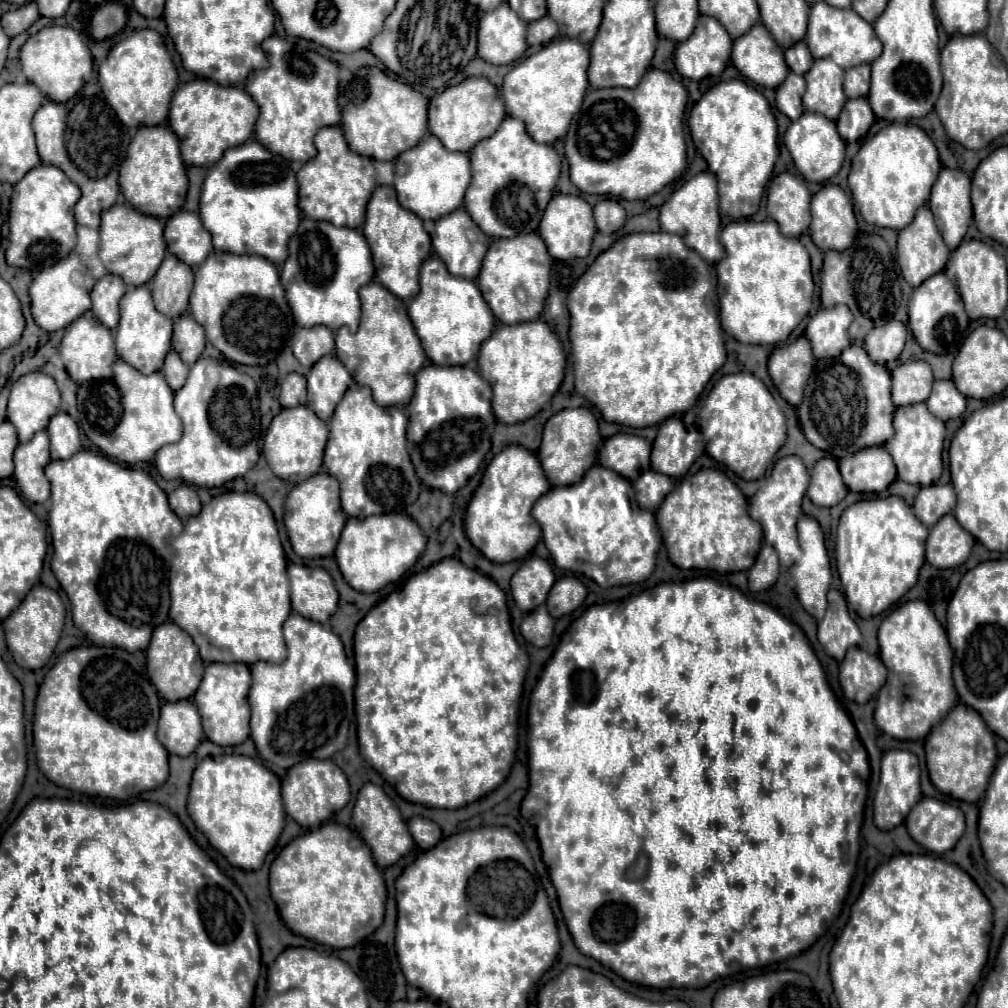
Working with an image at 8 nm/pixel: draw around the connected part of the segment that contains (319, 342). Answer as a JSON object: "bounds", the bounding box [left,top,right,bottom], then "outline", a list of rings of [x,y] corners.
{"bounds":[292,325,334,367],"outline":[[[324,325],[298,327],[292,337],[292,351],[302,365],[312,367],[320,357],[334,351],[334,333]]]}

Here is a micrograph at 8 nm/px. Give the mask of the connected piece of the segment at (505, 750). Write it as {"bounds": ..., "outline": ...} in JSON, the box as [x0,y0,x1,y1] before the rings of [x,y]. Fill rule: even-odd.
{"bounds":[354,557,528,809],"outline":[[[448,557],[440,563],[430,565],[428,569],[412,575],[404,587],[404,607],[372,607],[368,615],[358,623],[354,633],[354,659],[356,659],[356,719],[358,719],[358,745],[362,757],[410,803],[440,807],[440,809],[458,809],[464,807],[486,793],[494,791],[510,773],[516,745],[518,745],[518,701],[522,693],[522,683],[528,671],[528,653],[518,645],[512,633],[510,615],[472,615],[472,607],[506,607],[506,595],[500,587],[478,569],[462,565],[458,559]]]}

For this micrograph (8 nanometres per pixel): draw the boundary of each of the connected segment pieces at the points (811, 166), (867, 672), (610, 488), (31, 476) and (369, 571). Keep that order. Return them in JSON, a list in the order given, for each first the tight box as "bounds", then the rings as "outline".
[{"bounds":[784,113,844,183],"outline":[[[804,113],[798,121],[790,123],[786,133],[784,133],[784,145],[788,147],[796,169],[802,173],[802,177],[806,181],[812,183],[822,183],[828,181],[830,177],[834,177],[844,161],[844,139],[840,139],[838,131],[836,131],[836,123],[830,119],[824,119],[824,115],[816,115],[816,113]]]},{"bounds":[840,647,886,703],"outline":[[[850,647],[840,663],[840,685],[844,695],[856,703],[866,703],[886,681],[886,667],[876,655]]]},{"bounds":[532,465,660,587],"outline":[[[592,465],[580,483],[568,487],[552,487],[534,503],[532,517],[538,521],[546,549],[550,551],[550,557],[558,569],[580,573],[596,581],[600,587],[642,583],[654,571],[656,551],[660,547],[660,533],[654,513],[642,509],[636,503],[634,489],[628,479],[616,475],[614,471],[608,471],[606,467]]]},{"bounds":[14,431,50,503],"outline":[[[38,431],[32,441],[16,447],[14,479],[22,495],[32,503],[44,503],[50,497],[50,483],[44,477],[44,467],[50,463],[48,447],[46,431]]]},{"bounds":[336,513,426,593],"outline":[[[400,513],[370,515],[366,519],[348,519],[336,547],[336,561],[344,579],[362,593],[376,593],[382,587],[400,581],[424,551],[426,537],[420,527]]]}]

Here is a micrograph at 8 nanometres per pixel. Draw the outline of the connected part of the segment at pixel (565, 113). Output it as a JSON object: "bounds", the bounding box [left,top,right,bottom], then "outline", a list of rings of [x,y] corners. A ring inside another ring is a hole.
{"bounds":[502,39,590,143],"outline":[[[574,39],[552,41],[538,53],[526,57],[518,65],[514,65],[504,77],[502,97],[508,115],[522,119],[526,123],[528,133],[538,143],[554,143],[558,139],[564,139],[572,115],[580,111],[580,103],[588,87],[586,79],[588,63],[590,63],[588,49]]]}

